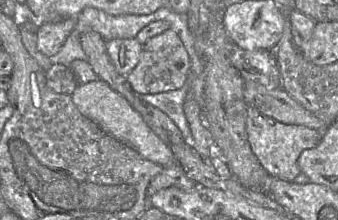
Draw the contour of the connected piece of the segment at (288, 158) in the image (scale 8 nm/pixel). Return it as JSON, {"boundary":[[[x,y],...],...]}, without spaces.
{"boundary":[[[250,105],[247,107],[246,129],[252,151],[265,170],[270,176],[286,181],[294,181],[301,173],[298,164],[301,153],[315,148],[321,140],[321,132],[316,129],[278,122]]]}

